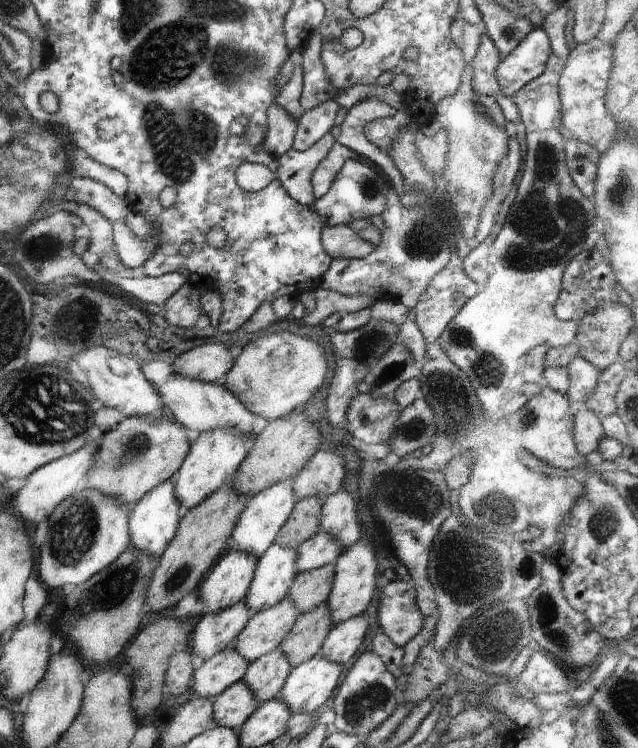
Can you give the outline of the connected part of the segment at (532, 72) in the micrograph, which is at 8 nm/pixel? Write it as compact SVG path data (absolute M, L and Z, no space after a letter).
M541 27L532 29L496 67L501 92L514 98L524 85L544 72L550 58L551 39L547 31Z

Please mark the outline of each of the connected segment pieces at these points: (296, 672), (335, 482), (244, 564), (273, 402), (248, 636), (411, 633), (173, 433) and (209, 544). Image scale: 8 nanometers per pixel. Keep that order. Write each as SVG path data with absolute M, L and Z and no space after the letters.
M316 655L292 668L280 697L290 707L291 714L312 712L332 696L340 671L341 665Z
M320 450L320 454L316 454L316 462L312 462L312 466L304 470L304 474L300 473L300 478L296 478L296 482L292 482L292 494L296 494L296 502L306 497L331 496L342 488L342 480L342 456Z
M230 549L219 562L204 584L198 598L204 601L203 614L216 614L245 601L255 578L258 558L245 552Z
M289 332L267 334L250 341L236 359L236 370L228 374L228 390L253 414L260 414L268 421L284 417L324 384L326 358L322 343L295 336Z
M286 596L274 606L253 614L232 646L250 664L278 649L294 628L298 616L295 603Z
M388 581L382 588L377 605L382 633L400 648L412 640L423 627L425 617L416 602L413 585L404 581Z
M149 417L123 418L116 430L104 438L104 444L98 450L89 472L88 488L116 496L132 510L146 494L164 481L172 480L182 468L191 450L186 429L176 420L171 421L166 417L158 421Z
M228 484L194 509L183 511L178 532L163 556L158 558L154 578L148 586L148 606L152 612L176 606L178 600L198 588L204 574L224 552L226 542L230 540L232 530L235 530L236 522L239 522L239 517L246 508L247 500L248 496L238 493L234 484Z

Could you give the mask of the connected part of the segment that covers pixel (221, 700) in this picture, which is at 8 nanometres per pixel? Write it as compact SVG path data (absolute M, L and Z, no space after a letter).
M243 680L232 685L213 700L214 720L218 727L226 727L237 732L251 718L260 702Z

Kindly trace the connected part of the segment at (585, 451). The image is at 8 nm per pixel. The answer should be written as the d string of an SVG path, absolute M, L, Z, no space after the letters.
M578 407L575 416L575 445L581 455L588 456L590 452L599 450L605 437L601 418L585 407Z

